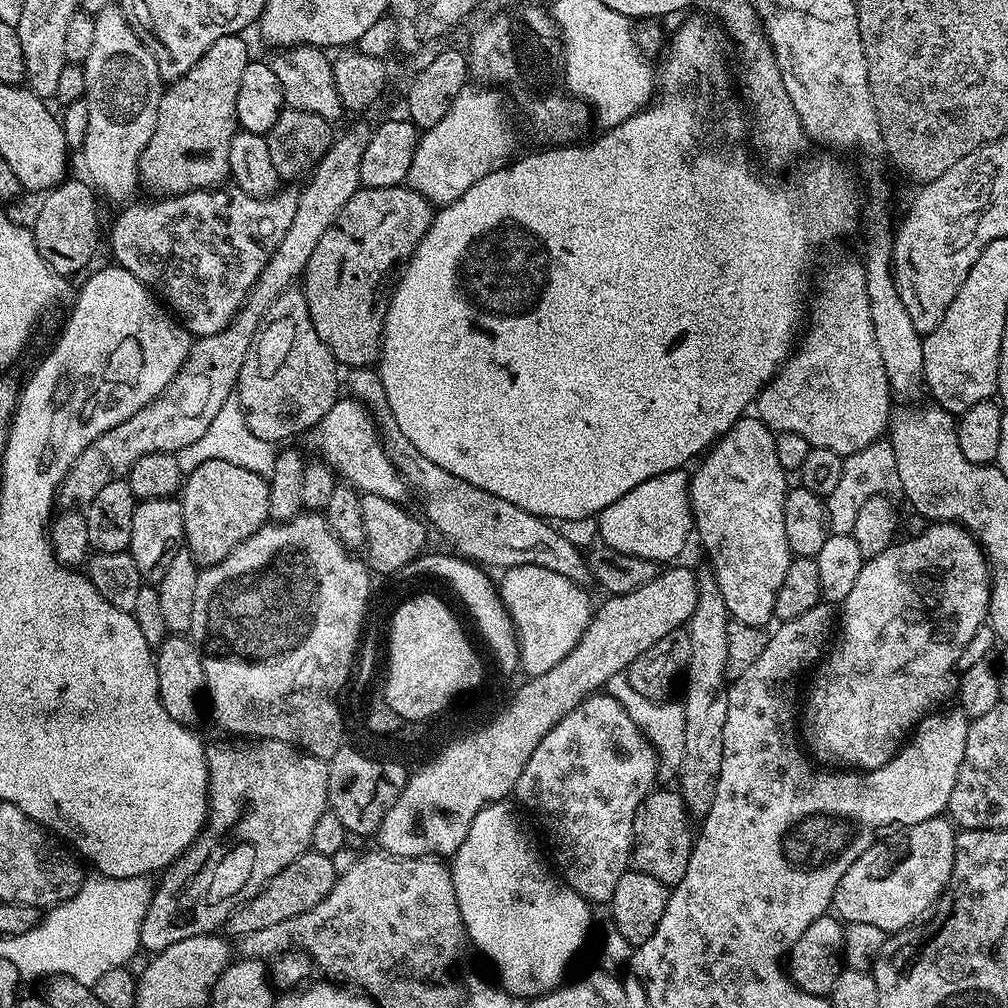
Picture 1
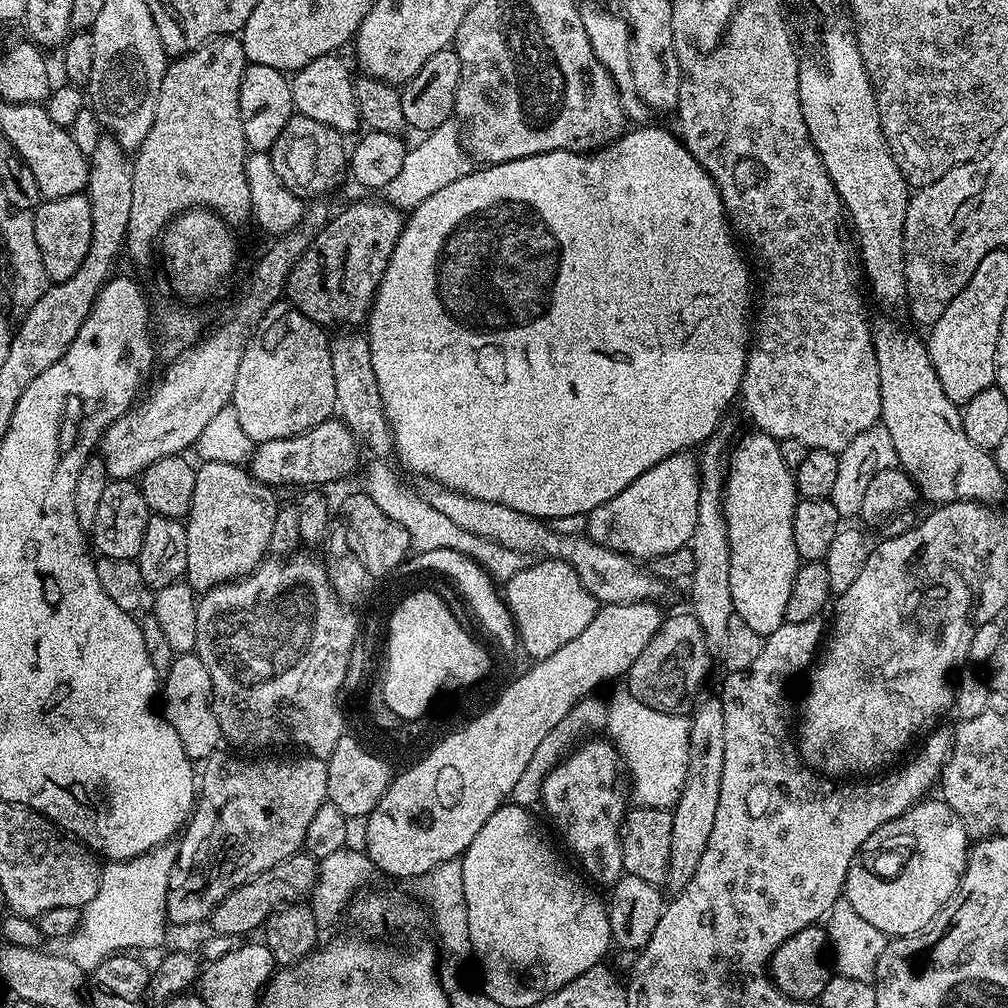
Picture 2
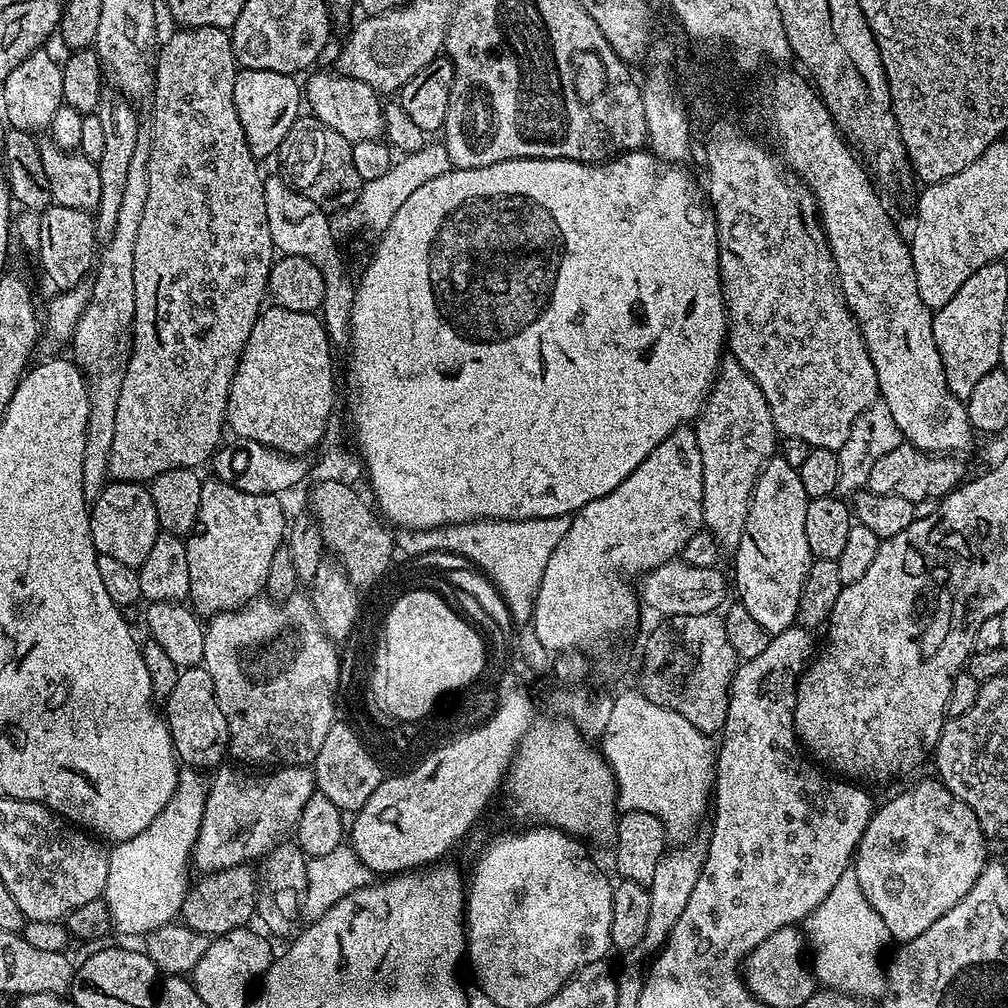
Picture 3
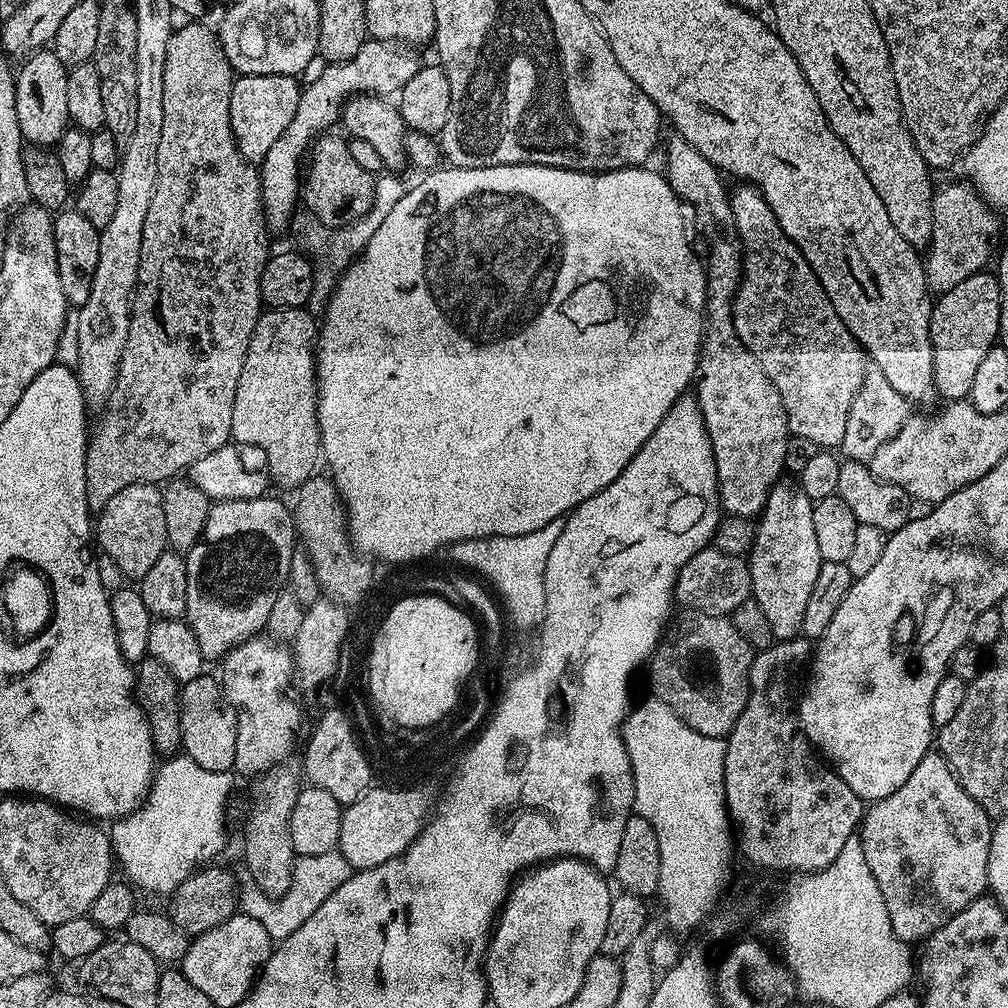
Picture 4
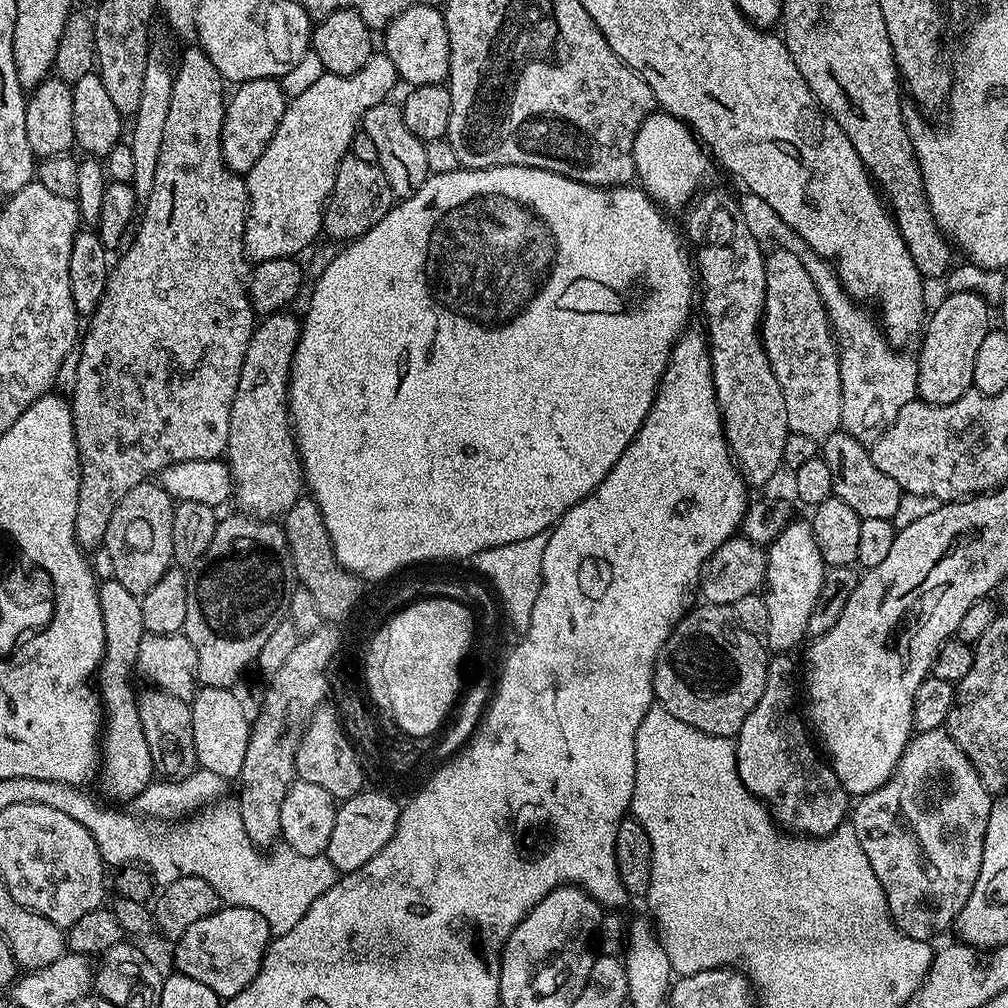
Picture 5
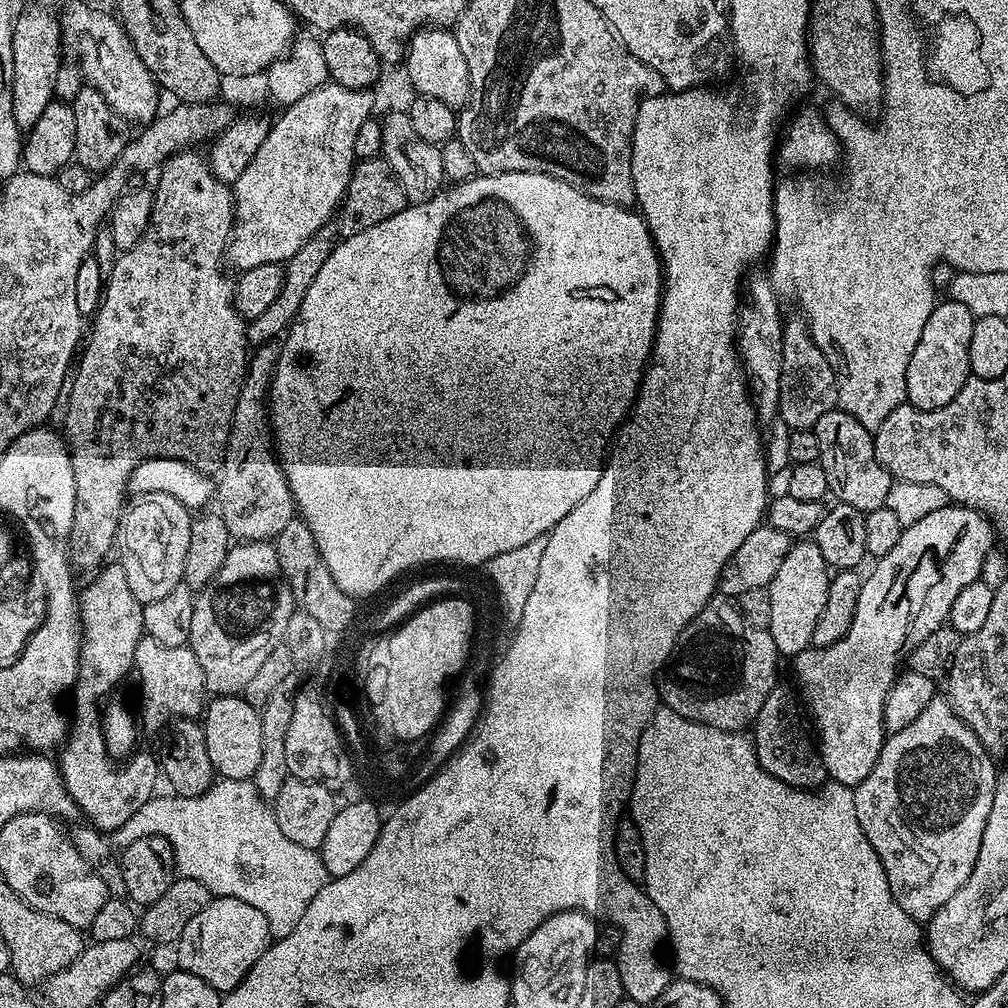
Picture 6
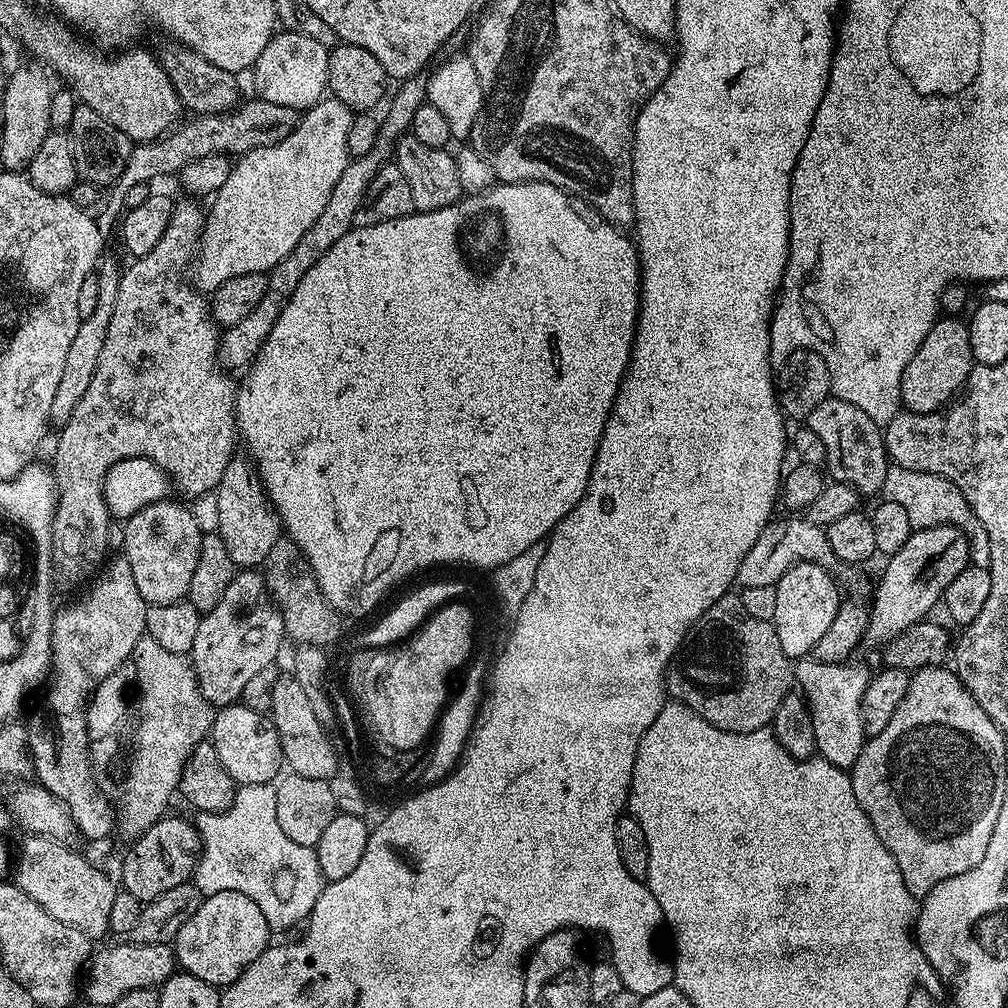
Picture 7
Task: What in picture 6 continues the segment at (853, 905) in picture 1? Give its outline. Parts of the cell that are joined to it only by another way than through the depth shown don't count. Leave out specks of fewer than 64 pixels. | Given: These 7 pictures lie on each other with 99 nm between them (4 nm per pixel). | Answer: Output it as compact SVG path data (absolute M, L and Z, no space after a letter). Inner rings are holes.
M937 698L930 702L930 706L926 706L926 710L922 710L922 714L918 714L918 718L914 718L914 722L910 722L910 726L891 733L885 739L882 750L878 754L878 762L874 762L874 770L870 770L870 774L866 774L866 778L862 778L862 782L856 785L854 810L858 810L858 826L862 826L862 834L870 838L870 846L874 846L874 854L878 854L882 862L882 870L886 870L886 882L890 882L890 894L894 902L898 902L898 906L902 906L902 910L906 910L906 914L910 914L912 920L917 922L931 920L938 909L946 902L950 902L950 898L954 898L954 894L958 894L960 887L970 878L974 870L974 862L978 862L978 850L982 846L982 834L990 818L990 806L994 806L998 768L992 764L995 764L994 758L982 746L974 730L970 730L970 726L966 726L966 722L958 718L958 714L947 699Z

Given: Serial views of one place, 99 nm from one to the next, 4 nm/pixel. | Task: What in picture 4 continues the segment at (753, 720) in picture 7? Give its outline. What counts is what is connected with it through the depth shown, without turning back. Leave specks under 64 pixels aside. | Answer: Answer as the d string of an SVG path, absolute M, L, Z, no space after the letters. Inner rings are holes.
M684 610L681 616L671 621L666 635L656 646L647 661L648 684L652 687L651 695L655 699L666 702L686 726L698 730L698 734L707 736L727 737L732 728L738 722L742 710L748 704L748 672L752 668L754 649L751 644L738 634L738 630L732 625L727 615L714 616L711 612L694 612Z

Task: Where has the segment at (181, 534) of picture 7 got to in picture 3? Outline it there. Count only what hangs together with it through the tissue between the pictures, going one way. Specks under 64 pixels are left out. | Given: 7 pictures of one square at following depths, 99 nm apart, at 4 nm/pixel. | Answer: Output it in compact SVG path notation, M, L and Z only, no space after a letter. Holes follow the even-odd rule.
M134 480L106 483L98 498L91 501L88 521L90 538L97 553L137 570L142 566L142 562L146 562L146 554L150 554L154 547L154 538L158 538L162 531L151 487Z

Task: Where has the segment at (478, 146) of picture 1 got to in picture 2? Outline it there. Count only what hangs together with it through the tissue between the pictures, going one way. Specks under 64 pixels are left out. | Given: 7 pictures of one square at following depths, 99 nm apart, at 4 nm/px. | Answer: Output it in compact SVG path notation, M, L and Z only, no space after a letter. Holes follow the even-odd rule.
M452 120L442 122L438 130L427 133L415 145L409 147L406 159L402 162L402 170L382 190L382 196L387 203L393 204L401 210L411 210L426 202L430 194L438 194L438 190L450 186L450 182L458 182L466 174L474 170L474 161L466 154L466 150L460 141L460 129Z

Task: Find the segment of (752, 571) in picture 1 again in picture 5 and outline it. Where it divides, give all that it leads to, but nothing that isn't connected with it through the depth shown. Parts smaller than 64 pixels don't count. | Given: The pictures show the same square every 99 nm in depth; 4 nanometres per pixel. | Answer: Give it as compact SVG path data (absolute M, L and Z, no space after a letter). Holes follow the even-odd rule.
M793 519L791 524L774 538L772 544L767 545L768 565L764 575L762 585L762 595L766 602L766 610L770 610L770 626L766 637L766 644L773 653L788 654L800 643L805 643L808 636L808 627L810 626L810 614L814 611L814 602L818 602L818 590L822 590L822 578L826 571L826 565L822 554L818 550L818 542L814 542L812 525L807 519Z

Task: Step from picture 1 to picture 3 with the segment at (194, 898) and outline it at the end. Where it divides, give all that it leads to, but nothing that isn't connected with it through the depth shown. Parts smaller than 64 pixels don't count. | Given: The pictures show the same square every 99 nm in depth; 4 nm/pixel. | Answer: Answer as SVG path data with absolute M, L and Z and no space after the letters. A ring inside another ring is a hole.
M280 766L275 770L265 771L268 772L265 776L251 776L248 772L228 767L217 768L210 776L206 810L202 814L202 826L198 830L196 845L192 848L192 864L200 874L259 861L271 848L285 843L290 834L296 831L302 806L310 802L316 791L316 778L313 769L308 766Z

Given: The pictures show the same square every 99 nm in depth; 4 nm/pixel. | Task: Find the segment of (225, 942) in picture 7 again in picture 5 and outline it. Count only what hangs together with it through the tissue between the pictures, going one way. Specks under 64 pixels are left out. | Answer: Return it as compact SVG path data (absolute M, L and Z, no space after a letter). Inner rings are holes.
M221 906L210 918L201 918L194 922L186 934L175 941L175 971L210 986L214 994L227 998L238 994L258 974L260 963L270 943L270 933L266 918L258 910L246 910Z

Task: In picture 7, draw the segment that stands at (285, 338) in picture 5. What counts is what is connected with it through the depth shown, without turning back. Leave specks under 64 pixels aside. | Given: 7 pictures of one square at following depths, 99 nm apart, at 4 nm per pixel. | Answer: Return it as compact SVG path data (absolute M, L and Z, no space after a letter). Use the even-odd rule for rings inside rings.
M233 458L226 466L226 474L222 474L222 482L216 488L216 524L222 542L226 542L226 550L235 562L237 569L256 570L263 565L266 554L274 547L274 542L282 538L282 525L268 495L264 493L264 485L260 483L260 475L251 459Z

